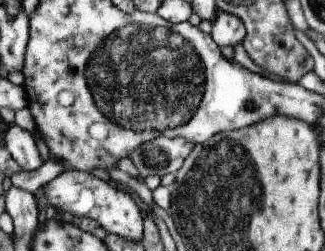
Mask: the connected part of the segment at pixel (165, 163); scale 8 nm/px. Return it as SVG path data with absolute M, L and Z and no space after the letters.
M158 136L139 145L129 158L138 170L137 178L143 180L147 175L157 174L160 177L176 172L193 147L194 144L183 137L170 139Z

